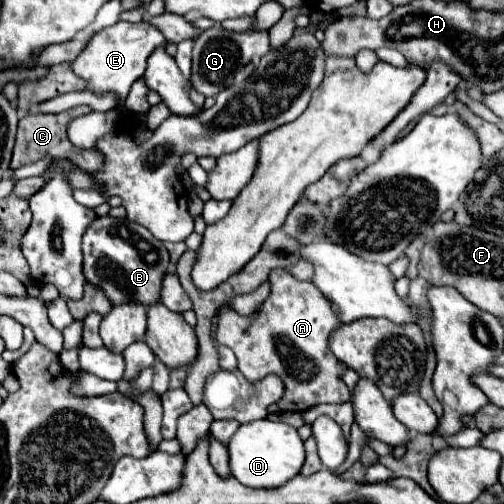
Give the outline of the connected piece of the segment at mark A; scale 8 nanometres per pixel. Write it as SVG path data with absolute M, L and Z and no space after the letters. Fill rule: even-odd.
M284 269L272 271L270 283L272 291L258 313L244 317L232 309L220 311L218 343L234 351L238 371L248 381L260 381L270 373L282 377L284 395L278 405L268 407L268 413L306 411L320 403L350 401L350 389L340 381L346 365L328 351L328 335L340 327L328 299L324 299L310 281L298 281Z

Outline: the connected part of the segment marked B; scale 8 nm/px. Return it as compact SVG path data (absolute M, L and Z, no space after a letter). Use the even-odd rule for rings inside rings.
M110 215L96 217L82 237L82 251L86 281L100 287L114 305L136 301L146 303L148 307L160 301L160 283L168 269L170 257L162 241L158 241L140 223L114 219Z

